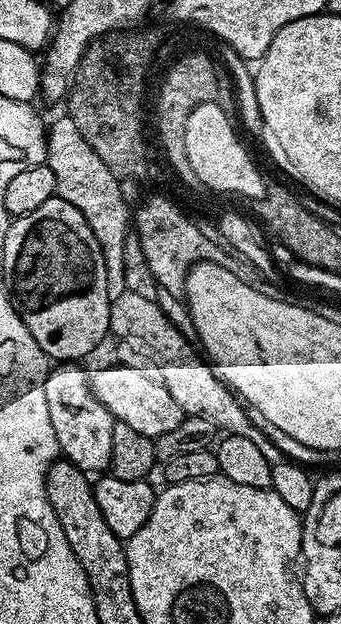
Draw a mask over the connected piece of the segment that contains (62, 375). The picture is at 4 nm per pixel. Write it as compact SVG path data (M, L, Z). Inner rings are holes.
M61 362L57 368L45 377L45 393L47 394L47 414L51 418L51 430L55 430L57 447L60 455L70 460L77 468L86 474L101 474L108 469L111 462L111 430L115 423L112 414L93 396L89 385L89 372L81 369L82 365L77 362Z

